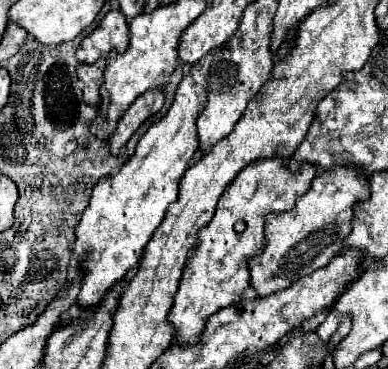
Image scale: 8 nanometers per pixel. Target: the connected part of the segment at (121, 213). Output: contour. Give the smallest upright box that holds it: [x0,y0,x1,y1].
[73,52,213,308]

